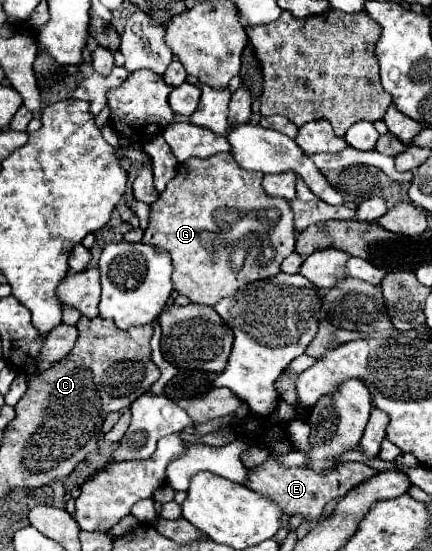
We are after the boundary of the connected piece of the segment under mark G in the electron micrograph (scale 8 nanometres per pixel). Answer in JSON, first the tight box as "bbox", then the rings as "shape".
{"bbox":[142,152,296,306],"shape":[[[220,152],[210,158],[190,158],[178,166],[178,174],[150,206],[150,220],[142,242],[170,254],[174,266],[174,290],[190,298],[190,302],[214,306],[218,300],[236,294],[236,290],[246,284],[282,272],[282,260],[294,252],[296,232],[290,202],[268,196],[262,190],[262,178],[264,174],[242,170],[234,158],[230,158],[230,152]]]}

